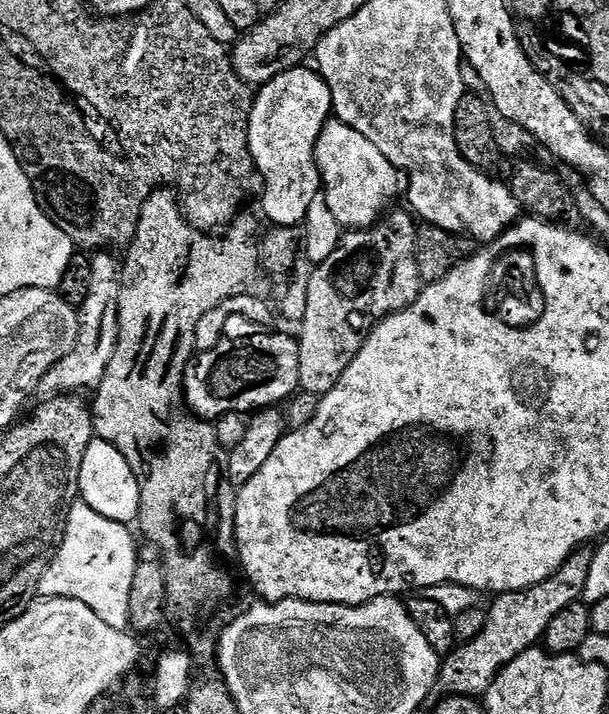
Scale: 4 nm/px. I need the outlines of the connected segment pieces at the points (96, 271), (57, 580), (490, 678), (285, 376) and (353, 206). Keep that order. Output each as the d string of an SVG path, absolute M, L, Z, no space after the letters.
M100 254L92 260L92 285L88 291L88 297L82 302L79 309L80 314L80 337L74 346L74 350L70 350L70 354L66 354L66 358L62 358L62 362L58 362L54 367L46 373L40 380L38 389L39 395L44 398L53 396L63 396L65 394L83 393L83 388L95 390L99 388L104 380L106 370L110 366L110 358L114 358L114 350L118 346L118 334L120 333L120 282L118 279L118 264L111 260L111 255Z
M77 500L68 512L63 542L39 580L37 593L48 599L66 597L90 606L114 629L129 627L129 604L138 561L137 551L124 540L123 525L103 519L88 503Z
M577 548L572 556L554 575L529 588L517 592L501 592L495 597L492 608L487 609L485 629L472 640L463 641L443 657L440 676L436 679L435 691L441 697L483 697L496 680L496 676L514 658L544 639L544 632L566 610L566 606L577 603L584 595L584 587L590 575L593 549Z
M264 330L261 336L252 336L237 344L221 342L216 348L197 355L190 374L184 378L184 396L189 409L202 420L216 422L219 416L228 416L231 412L252 414L272 404L283 405L293 395L291 392L300 388L300 346L295 335L283 336L276 331Z
M332 118L328 120L316 148L316 162L320 168L322 193L330 211L338 222L348 230L371 228L393 207L396 195L402 192L402 173L394 167L358 130Z

